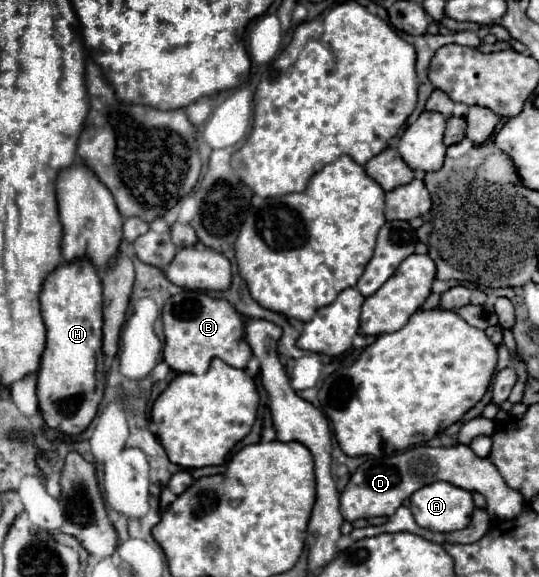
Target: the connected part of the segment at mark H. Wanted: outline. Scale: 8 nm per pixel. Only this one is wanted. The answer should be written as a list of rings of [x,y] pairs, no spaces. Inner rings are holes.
[[[77,260],[59,266],[55,272],[51,272],[43,284],[41,292],[41,314],[47,328],[47,348],[41,356],[41,368],[37,372],[37,398],[39,398],[39,412],[45,420],[45,424],[51,430],[59,430],[69,436],[79,436],[87,430],[91,420],[97,414],[99,400],[93,402],[95,394],[95,372],[97,372],[97,350],[101,348],[101,280],[99,272],[93,268],[89,260]]]

